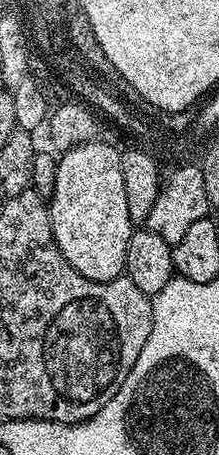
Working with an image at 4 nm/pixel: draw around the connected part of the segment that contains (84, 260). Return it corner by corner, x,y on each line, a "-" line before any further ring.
101,139
77,145
58,157
56,185
48,198
50,222
59,251
73,269
93,281
114,281
123,276
126,268
132,222
128,215
128,198
124,196
124,175
120,175
121,158
121,152
117,148
114,150
108,142

